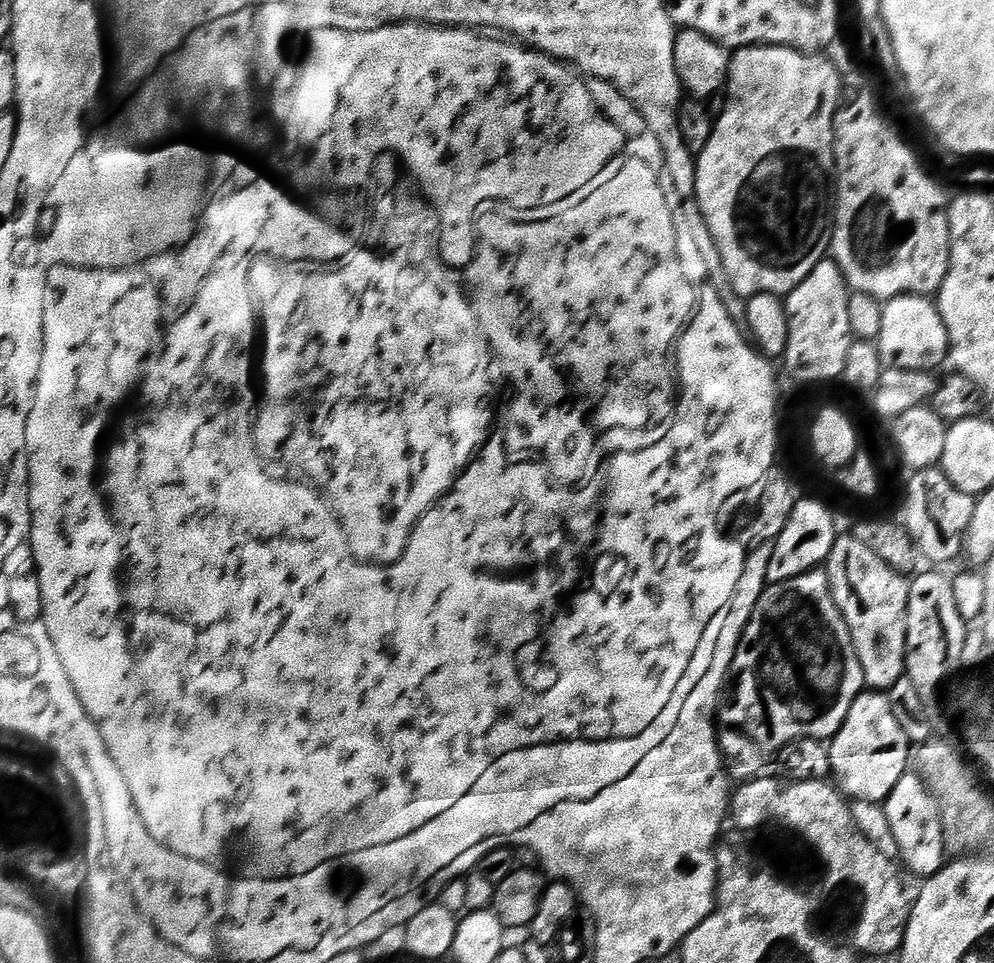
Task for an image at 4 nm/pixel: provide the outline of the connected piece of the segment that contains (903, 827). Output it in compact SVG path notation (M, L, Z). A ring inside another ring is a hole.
M905 774L887 800L883 801L882 807L894 838L898 838L900 860L905 869L908 867L919 878L927 878L945 867L944 818L940 815L940 806L923 776Z

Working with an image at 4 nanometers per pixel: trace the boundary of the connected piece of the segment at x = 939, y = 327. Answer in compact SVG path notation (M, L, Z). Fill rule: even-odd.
M895 296L883 305L882 326L878 337L880 351L897 368L909 368L926 372L936 370L940 363L945 363L948 355L948 328L940 317L939 307L927 296Z

